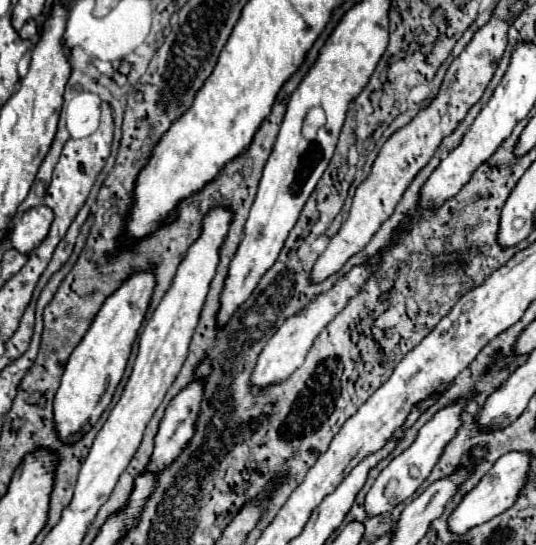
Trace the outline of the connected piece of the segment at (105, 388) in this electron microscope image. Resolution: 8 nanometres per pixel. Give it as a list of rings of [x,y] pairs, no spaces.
[[[139,270],[133,272],[99,308],[91,328],[79,342],[79,346],[69,356],[65,366],[61,386],[55,394],[53,402],[53,416],[55,428],[61,434],[61,440],[75,442],[79,440],[103,414],[103,410],[111,404],[115,388],[125,372],[131,346],[137,338],[141,322],[151,302],[151,294],[155,290],[155,272],[153,270]]]

